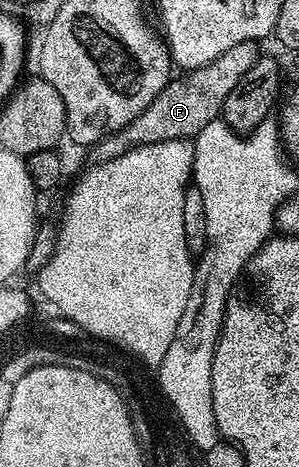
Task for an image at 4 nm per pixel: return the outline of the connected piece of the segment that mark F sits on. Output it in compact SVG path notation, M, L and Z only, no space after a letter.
M257 42L235 44L235 48L227 48L223 56L211 60L211 64L182 73L180 75L182 78L174 77L162 88L159 96L155 96L155 100L151 100L151 104L147 104L147 108L139 112L135 120L131 120L129 126L115 134L109 134L92 147L91 153L94 154L94 159L97 162L106 162L127 152L131 147L146 146L176 138L186 140L196 138L199 131L207 128L207 124L220 119L221 109L231 88L235 88L235 84L239 84L239 80L243 80L243 76L247 76L247 72L251 72L251 68L257 63L259 57L257 48L259 48Z

